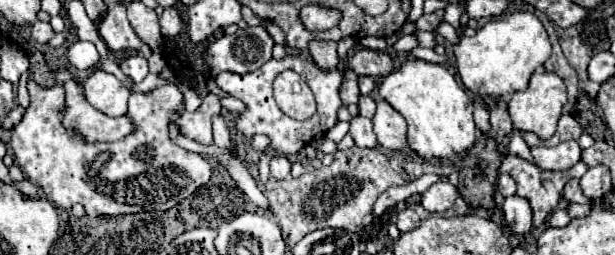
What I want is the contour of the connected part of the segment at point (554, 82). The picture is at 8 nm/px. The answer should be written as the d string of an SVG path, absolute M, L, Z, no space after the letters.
M539 67L531 77L529 87L525 91L517 91L511 95L509 115L511 115L515 129L519 129L523 133L525 131L535 133L539 139L549 139L557 129L557 121L561 117L561 109L565 103L567 103L567 91L565 91L563 79L555 73L549 73L543 67Z

